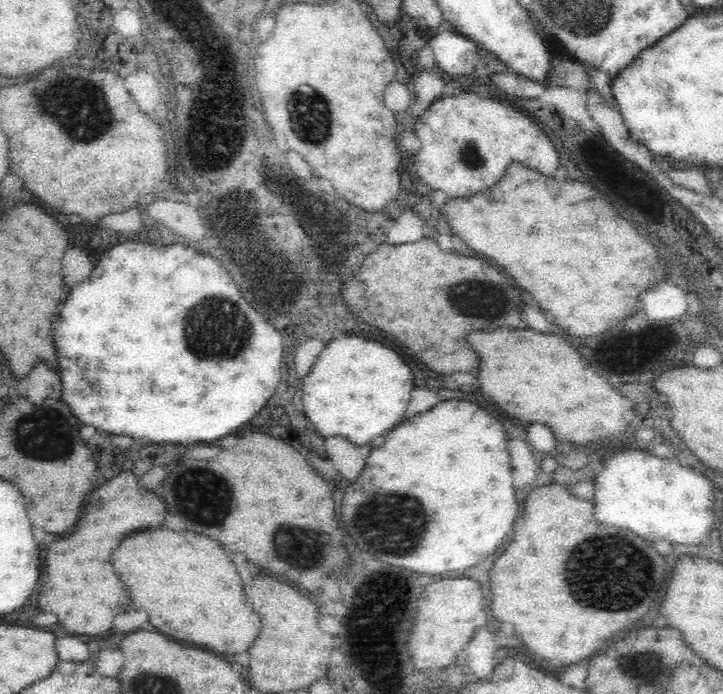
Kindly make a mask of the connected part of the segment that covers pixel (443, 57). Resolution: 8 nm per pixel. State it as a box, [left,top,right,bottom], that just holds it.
[428,31,480,79]

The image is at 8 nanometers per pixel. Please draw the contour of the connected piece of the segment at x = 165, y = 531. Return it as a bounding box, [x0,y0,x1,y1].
[110,526,260,652]

